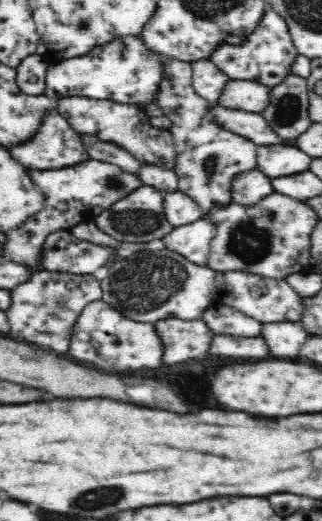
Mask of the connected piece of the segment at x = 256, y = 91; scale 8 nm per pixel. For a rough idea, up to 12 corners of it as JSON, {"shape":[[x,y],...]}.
{"shape":[[230,80],[216,104],[261,113],[271,88],[257,81]]}

